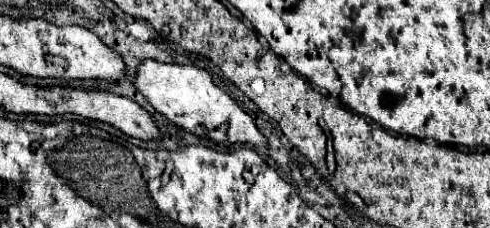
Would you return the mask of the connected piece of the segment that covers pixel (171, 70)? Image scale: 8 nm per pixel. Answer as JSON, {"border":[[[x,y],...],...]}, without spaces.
{"border":[[[145,59],[135,75],[133,81],[135,89],[171,123],[191,131],[199,137],[207,137],[207,131],[213,131],[221,125],[227,129],[227,137],[223,143],[251,143],[255,147],[265,147],[267,139],[255,127],[255,121],[229,97],[225,95],[211,79],[205,69],[195,65],[179,65],[179,63],[161,63],[155,59]]]}

